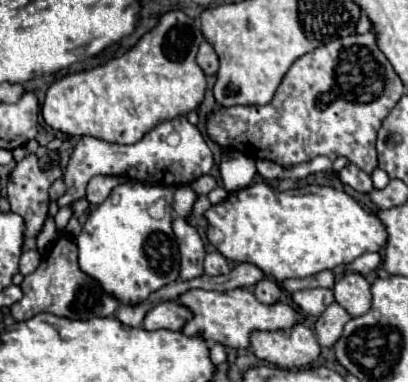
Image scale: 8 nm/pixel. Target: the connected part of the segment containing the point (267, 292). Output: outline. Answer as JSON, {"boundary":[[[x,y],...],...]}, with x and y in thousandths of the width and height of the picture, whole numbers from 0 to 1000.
{"boundary":[[[637,733],[637,738],[627,743],[627,754],[623,754],[623,770],[627,770],[627,780],[632,780],[637,791],[647,791],[647,796],[676,796],[676,791],[686,791],[691,759],[686,759],[681,743],[672,743],[672,738],[662,738],[662,733]]]}

